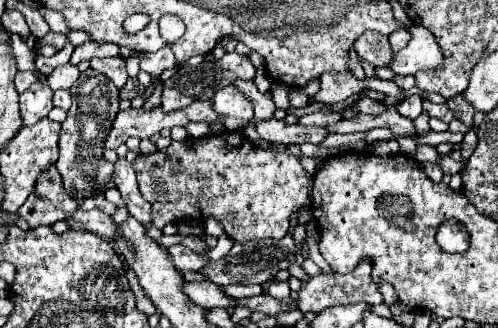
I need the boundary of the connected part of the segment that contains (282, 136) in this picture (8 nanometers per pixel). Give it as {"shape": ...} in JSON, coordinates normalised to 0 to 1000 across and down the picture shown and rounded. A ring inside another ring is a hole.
{"shape":[[[540,363],[512,381],[512,399],[540,436],[645,436],[657,418],[653,387],[604,387],[604,381],[572,381],[568,369]]]}

